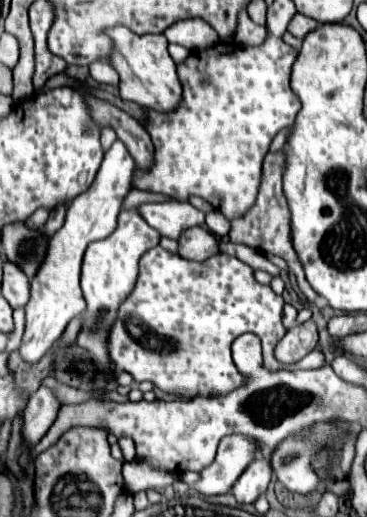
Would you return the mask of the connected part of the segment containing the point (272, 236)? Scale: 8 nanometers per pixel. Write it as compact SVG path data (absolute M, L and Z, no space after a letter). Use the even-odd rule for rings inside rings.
M268 153L266 159L264 159L264 165L262 165L262 183L260 183L260 191L258 191L258 199L254 203L254 207L238 217L238 219L232 219L232 229L230 229L230 241L232 243L244 243L248 247L254 247L262 253L274 253L278 257L282 257L286 263L288 263L288 271L292 271L296 275L296 281L298 281L298 287L300 291L306 295L308 301L312 301L312 295L314 289L308 285L306 277L304 277L304 271L302 271L302 265L292 249L292 241L290 241L290 221L288 221L288 205L286 205L286 199L284 199L284 193L282 193L282 167L284 167L284 153Z

